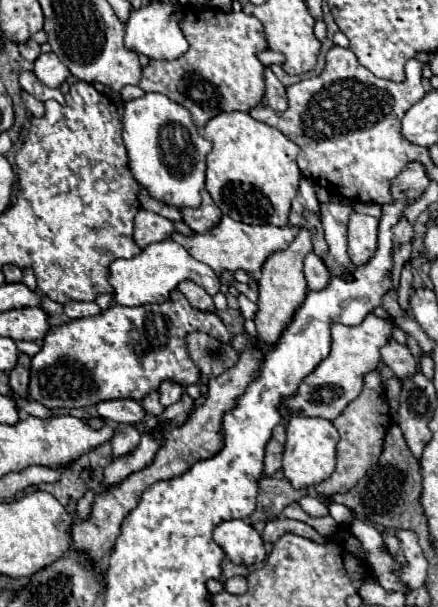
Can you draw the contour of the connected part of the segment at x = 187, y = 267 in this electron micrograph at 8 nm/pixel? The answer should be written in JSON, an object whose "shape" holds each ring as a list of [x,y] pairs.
{"shape":[[[174,240],[154,242],[146,246],[136,258],[116,260],[110,266],[110,284],[114,286],[114,298],[122,306],[144,306],[164,302],[168,300],[170,292],[174,292],[178,284],[184,280],[196,282],[210,296],[214,296],[220,290],[220,278],[216,276],[216,272],[204,262],[192,258],[190,252],[182,244],[176,244]]]}

